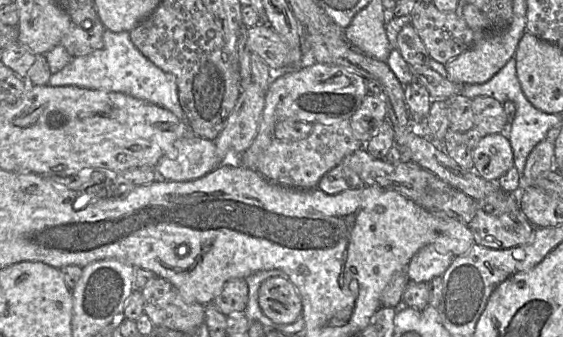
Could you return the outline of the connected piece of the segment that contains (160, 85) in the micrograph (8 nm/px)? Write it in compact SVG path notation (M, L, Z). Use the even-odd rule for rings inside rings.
M105 28L102 46L85 56L73 57L62 70L51 75L48 86L77 86L120 92L163 107L180 120L184 120L174 76L164 72L145 57L133 44L129 32L126 31L112 32Z

